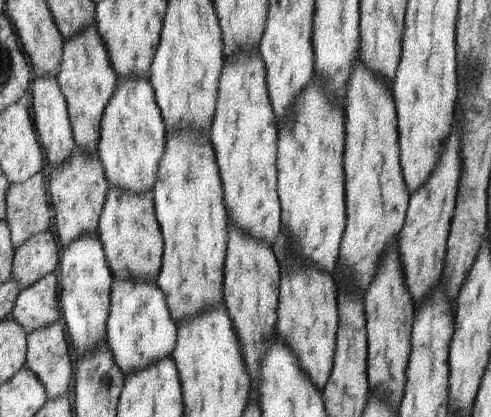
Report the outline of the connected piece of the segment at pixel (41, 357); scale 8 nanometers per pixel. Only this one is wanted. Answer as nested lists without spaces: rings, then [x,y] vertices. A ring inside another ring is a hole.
[[[58,321],[29,333],[27,342],[27,365],[41,379],[49,401],[68,395],[74,363],[64,335],[64,323]]]

